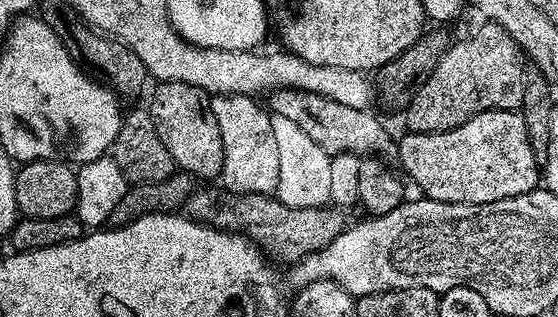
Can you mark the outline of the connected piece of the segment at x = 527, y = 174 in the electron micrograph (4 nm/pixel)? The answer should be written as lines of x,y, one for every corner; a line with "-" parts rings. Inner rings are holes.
496,109
475,115
454,129
442,133
404,134
397,146
397,157
405,168
404,176
414,181
431,201
446,201
456,205
482,205
508,197
518,197
530,193
539,185
539,162
527,135
527,123
520,112
512,109

